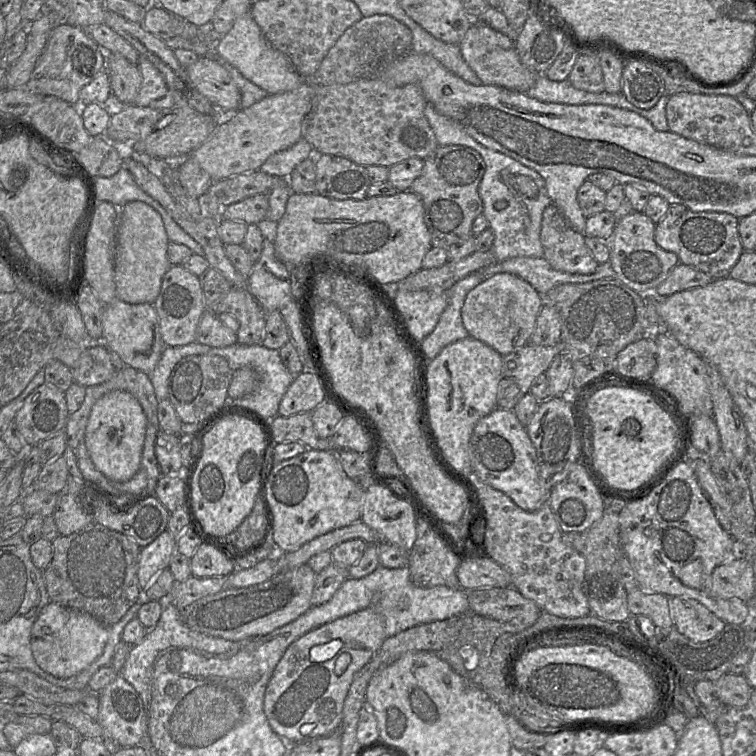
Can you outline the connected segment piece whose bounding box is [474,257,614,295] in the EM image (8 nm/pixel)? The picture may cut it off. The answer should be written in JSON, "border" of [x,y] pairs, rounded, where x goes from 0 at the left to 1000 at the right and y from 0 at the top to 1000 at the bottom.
{"border":[[[683,340],[651,348],[627,361],[638,362],[640,369],[656,361],[675,361],[697,372],[716,390],[733,380],[751,374],[775,374],[798,368],[812,366],[807,345],[792,349],[783,362],[757,362],[731,356],[720,340]]]}

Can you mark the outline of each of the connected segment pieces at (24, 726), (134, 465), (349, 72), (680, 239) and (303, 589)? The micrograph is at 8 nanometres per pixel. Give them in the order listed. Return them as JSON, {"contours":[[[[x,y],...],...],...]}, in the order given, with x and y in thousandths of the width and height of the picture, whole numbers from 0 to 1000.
{"contours":[[[[21,946],[5,962],[5,972],[15,989],[44,971],[66,971],[69,952],[54,946]]],[[[152,516],[130,528],[122,538],[111,575],[115,595],[127,619],[147,635],[172,635],[185,619],[193,567],[190,542],[173,520]]],[[[515,20],[479,22],[450,48],[434,67],[421,91],[401,102],[413,114],[460,111],[478,104],[500,103],[507,91],[525,77],[545,69],[545,44],[533,30]]],[[[886,271],[880,286],[868,296],[866,320],[880,332],[893,335],[899,348],[921,354],[939,366],[952,369],[962,366],[967,354],[974,349],[984,333],[978,306],[978,290],[958,280],[918,280],[905,271]]],[[[407,746],[374,754],[356,767],[321,778],[298,776],[238,807],[241,823],[251,832],[303,848],[349,841],[393,819],[411,803],[419,758]]]]}

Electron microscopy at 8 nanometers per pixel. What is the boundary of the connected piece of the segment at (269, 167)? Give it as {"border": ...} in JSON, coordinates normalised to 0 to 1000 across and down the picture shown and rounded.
{"border":[[[399,181],[385,194],[357,206],[343,225],[368,235],[382,235],[388,225],[399,213],[414,205],[414,194]]]}

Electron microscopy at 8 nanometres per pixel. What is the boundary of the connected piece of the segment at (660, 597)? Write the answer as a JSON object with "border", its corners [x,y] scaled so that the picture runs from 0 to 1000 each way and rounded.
{"border":[[[845,778],[829,783],[829,800],[835,813],[858,816],[869,831],[886,831],[890,820],[885,791],[877,786],[853,786]]]}

